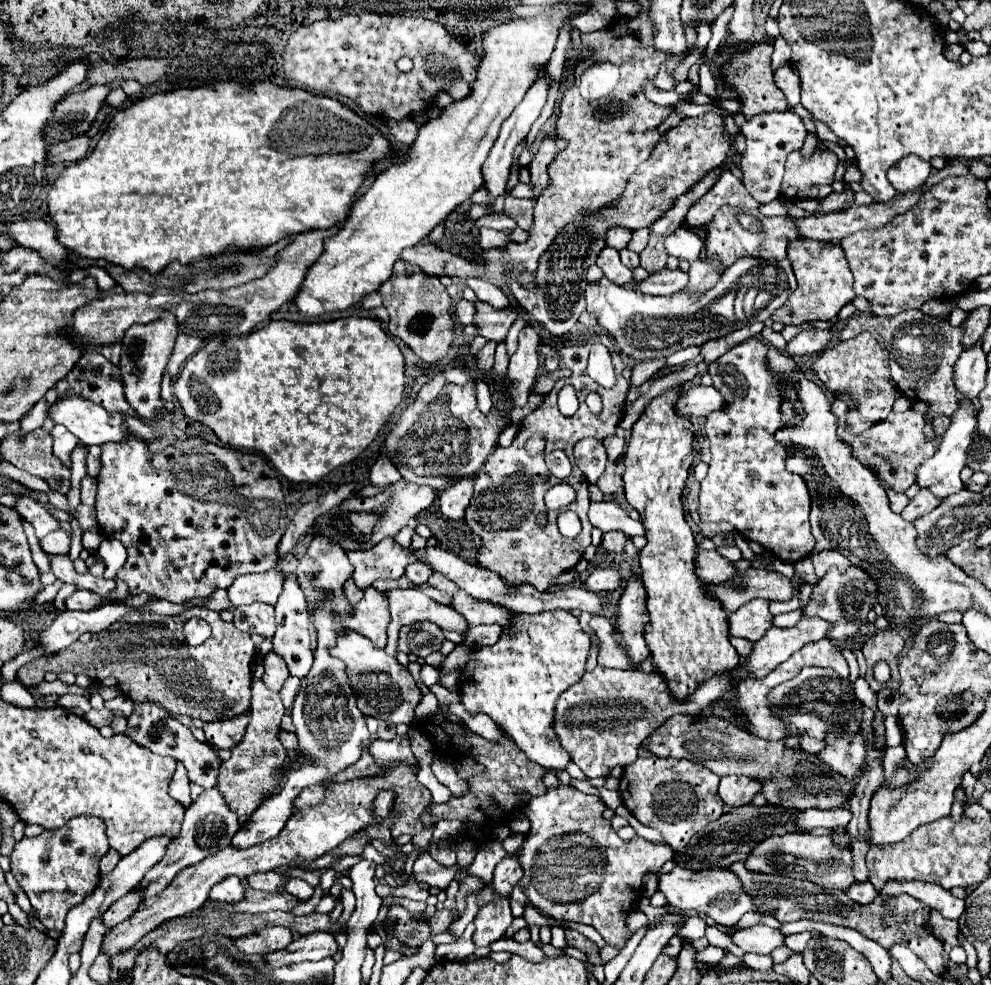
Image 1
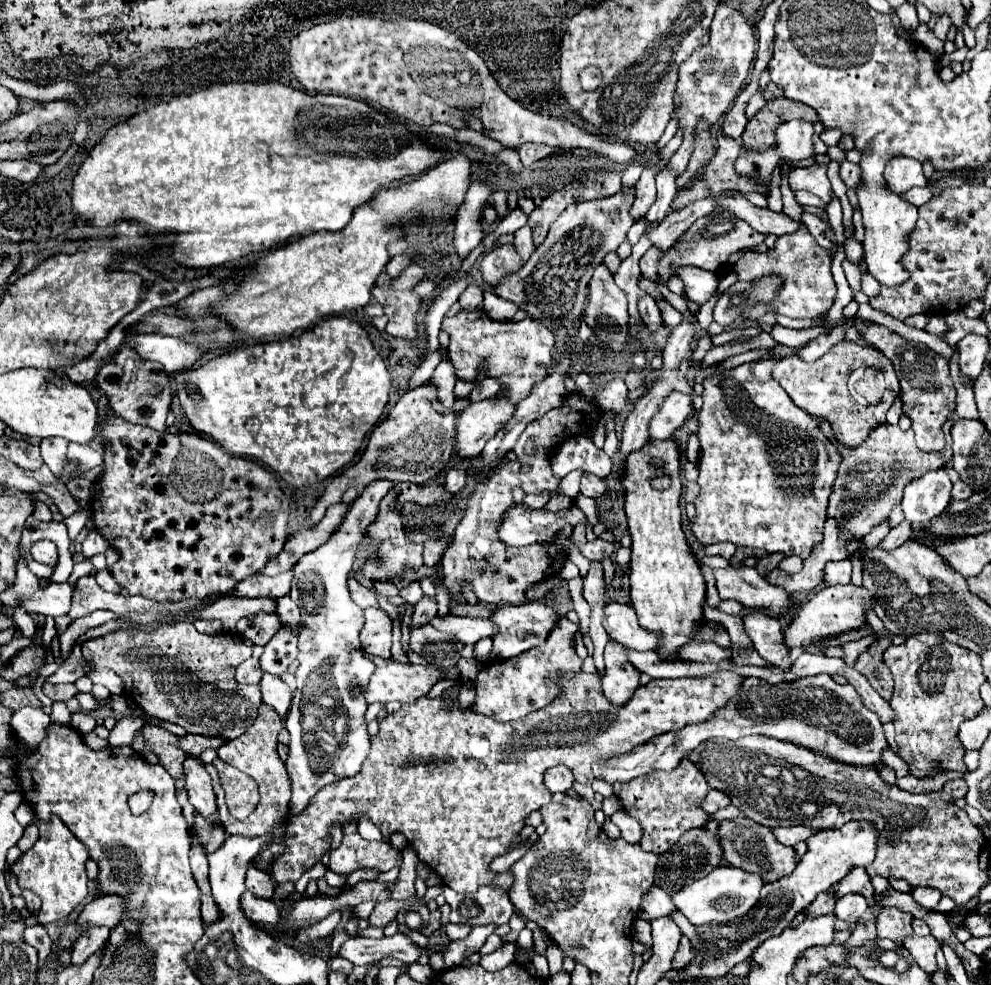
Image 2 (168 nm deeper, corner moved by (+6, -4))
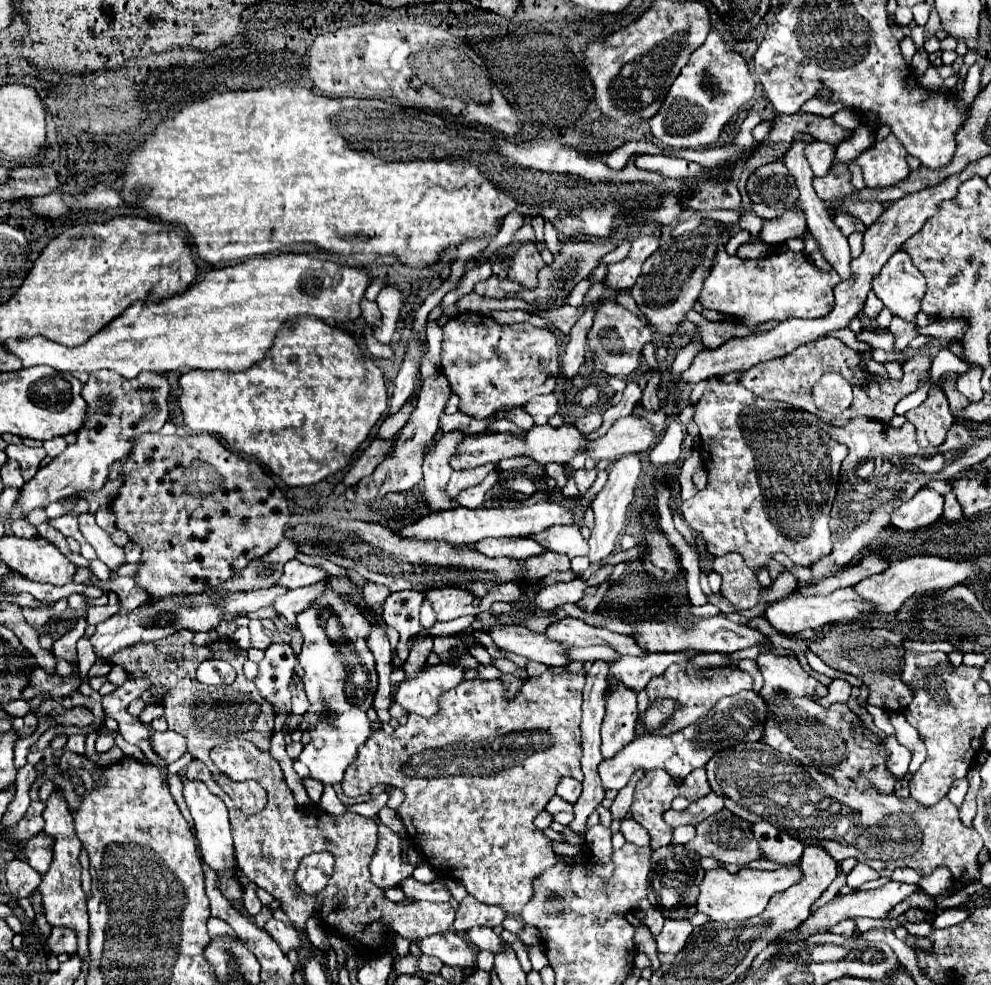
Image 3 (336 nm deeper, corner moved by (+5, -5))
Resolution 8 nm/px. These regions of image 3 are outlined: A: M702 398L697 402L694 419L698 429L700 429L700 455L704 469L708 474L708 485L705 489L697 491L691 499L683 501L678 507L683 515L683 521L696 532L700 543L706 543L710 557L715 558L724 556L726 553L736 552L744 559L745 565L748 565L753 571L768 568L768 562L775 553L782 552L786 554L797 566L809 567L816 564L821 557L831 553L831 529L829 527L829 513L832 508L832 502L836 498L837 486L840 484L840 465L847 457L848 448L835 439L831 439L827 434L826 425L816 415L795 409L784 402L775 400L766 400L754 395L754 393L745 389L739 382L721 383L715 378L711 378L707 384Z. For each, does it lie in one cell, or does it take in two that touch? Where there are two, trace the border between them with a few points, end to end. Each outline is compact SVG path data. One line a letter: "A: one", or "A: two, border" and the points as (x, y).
A: one

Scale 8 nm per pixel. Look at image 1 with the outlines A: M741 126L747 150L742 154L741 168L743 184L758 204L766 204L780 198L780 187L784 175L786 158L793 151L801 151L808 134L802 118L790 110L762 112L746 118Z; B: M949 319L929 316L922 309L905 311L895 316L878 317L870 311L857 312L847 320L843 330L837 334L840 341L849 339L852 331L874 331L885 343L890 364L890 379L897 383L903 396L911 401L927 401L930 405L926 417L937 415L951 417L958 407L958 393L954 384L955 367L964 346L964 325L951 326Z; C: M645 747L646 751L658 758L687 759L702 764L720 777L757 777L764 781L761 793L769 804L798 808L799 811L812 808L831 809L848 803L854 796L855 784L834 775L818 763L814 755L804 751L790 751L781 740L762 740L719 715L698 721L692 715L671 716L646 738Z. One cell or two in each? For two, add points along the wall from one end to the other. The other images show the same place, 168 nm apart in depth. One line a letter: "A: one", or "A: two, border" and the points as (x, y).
A: one
B: one
C: one

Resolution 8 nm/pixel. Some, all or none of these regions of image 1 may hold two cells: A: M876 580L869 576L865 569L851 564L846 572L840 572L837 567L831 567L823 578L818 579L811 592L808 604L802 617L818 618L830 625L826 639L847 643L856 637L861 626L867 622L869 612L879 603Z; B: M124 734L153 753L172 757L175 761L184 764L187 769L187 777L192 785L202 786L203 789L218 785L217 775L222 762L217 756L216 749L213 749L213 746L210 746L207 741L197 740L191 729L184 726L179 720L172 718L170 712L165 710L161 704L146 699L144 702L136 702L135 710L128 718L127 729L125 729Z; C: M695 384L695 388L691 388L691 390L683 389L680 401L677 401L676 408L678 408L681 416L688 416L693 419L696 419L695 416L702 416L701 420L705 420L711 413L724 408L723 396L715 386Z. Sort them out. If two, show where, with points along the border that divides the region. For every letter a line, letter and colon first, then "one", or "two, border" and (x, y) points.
A: one
B: one
C: one

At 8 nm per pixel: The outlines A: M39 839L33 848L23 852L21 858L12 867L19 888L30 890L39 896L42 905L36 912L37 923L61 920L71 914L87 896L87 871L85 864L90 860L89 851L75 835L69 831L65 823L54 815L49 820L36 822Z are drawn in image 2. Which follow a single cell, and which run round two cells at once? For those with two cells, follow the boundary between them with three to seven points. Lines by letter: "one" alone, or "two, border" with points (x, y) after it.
A: one

